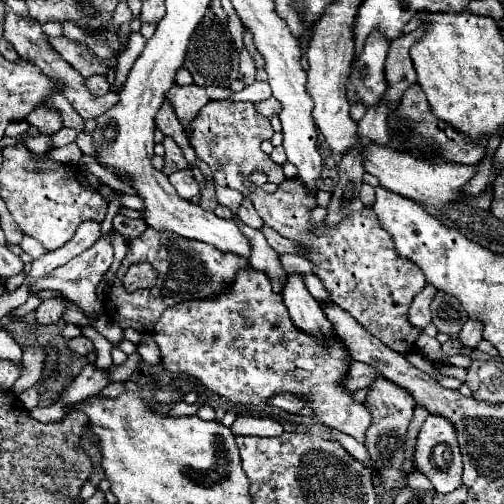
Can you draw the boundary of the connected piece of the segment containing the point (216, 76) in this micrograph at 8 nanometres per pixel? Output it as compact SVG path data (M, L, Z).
M212 19L208 23L204 21L192 35L184 67L192 73L194 83L198 83L198 85L228 87L232 81L238 79L238 57L240 57L240 53L236 51L234 43L232 43L226 23L222 23L220 19Z

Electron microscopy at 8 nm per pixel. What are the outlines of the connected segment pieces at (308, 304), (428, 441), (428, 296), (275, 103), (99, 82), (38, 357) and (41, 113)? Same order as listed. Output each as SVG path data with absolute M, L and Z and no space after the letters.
M302 273L288 275L288 283L284 285L282 295L296 327L312 335L332 335L332 323L326 319L320 303L308 293Z
M428 415L426 417L426 421L424 421L424 425L420 427L420 433L418 433L416 465L430 479L434 489L442 495L460 487L462 453L460 453L460 445L458 445L458 437L456 437L456 427L450 419L442 417L442 415Z
M424 287L412 301L410 305L410 311L408 311L408 319L414 327L418 329L424 329L428 323L430 323L430 301L434 299L436 295L436 289L434 287Z
M270 97L270 99L266 99L266 101L260 101L260 103L256 103L256 111L260 113L260 115L264 115L264 117L274 117L274 115L278 115L280 113L280 109L282 109L282 103L278 101L278 99L274 99L274 97Z
M92 75L86 77L86 87L92 95L106 95L110 91L110 83L106 79L106 75Z
M38 347L24 349L24 357L22 357L24 369L22 369L22 375L18 377L18 381L12 387L15 395L20 395L22 391L36 385L36 381L42 377L42 361L44 361L42 349L38 349Z
M38 105L38 107L28 115L26 121L28 121L30 125L38 127L38 129L44 131L44 133L50 133L50 135L56 133L56 131L62 127L58 113L56 113L54 109L44 107L44 105Z

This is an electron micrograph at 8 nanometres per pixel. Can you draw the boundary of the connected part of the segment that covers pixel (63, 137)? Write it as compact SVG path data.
M62 127L56 135L52 135L52 145L54 147L62 147L62 145L68 145L76 141L76 131L70 129L70 127Z

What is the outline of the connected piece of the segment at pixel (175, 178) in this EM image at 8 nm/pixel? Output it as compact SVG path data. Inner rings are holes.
M190 169L176 171L176 173L172 173L168 179L170 179L172 187L176 189L176 193L178 193L182 199L192 199L192 197L198 195L198 191L200 191L200 187L198 187L198 183L196 183L196 179L194 179L194 175L192 175Z

